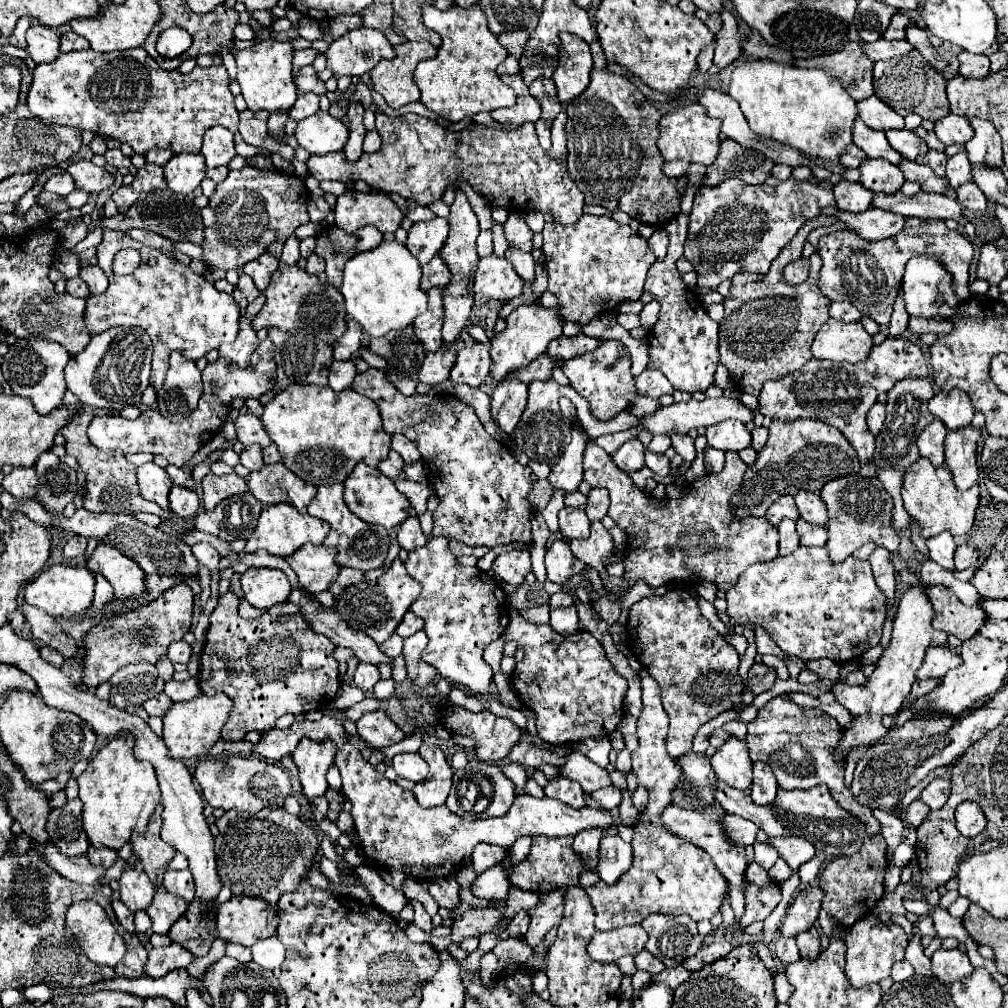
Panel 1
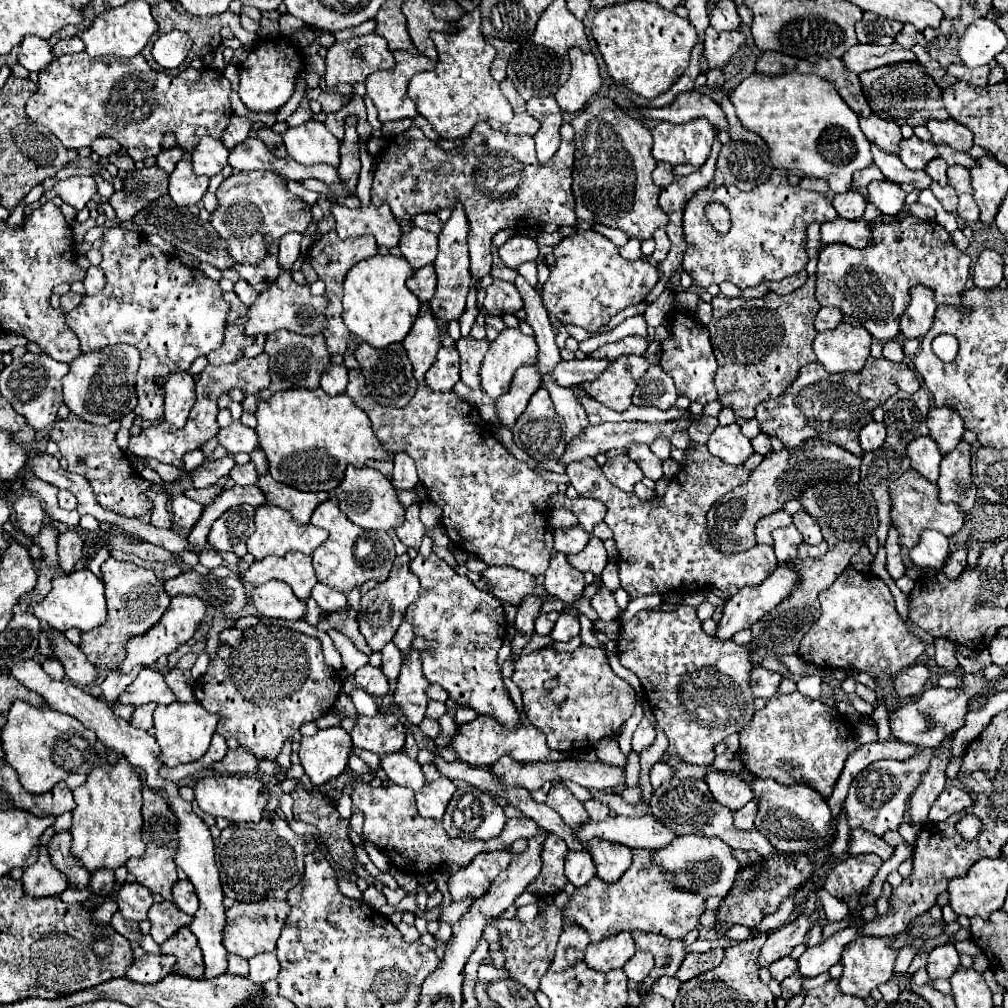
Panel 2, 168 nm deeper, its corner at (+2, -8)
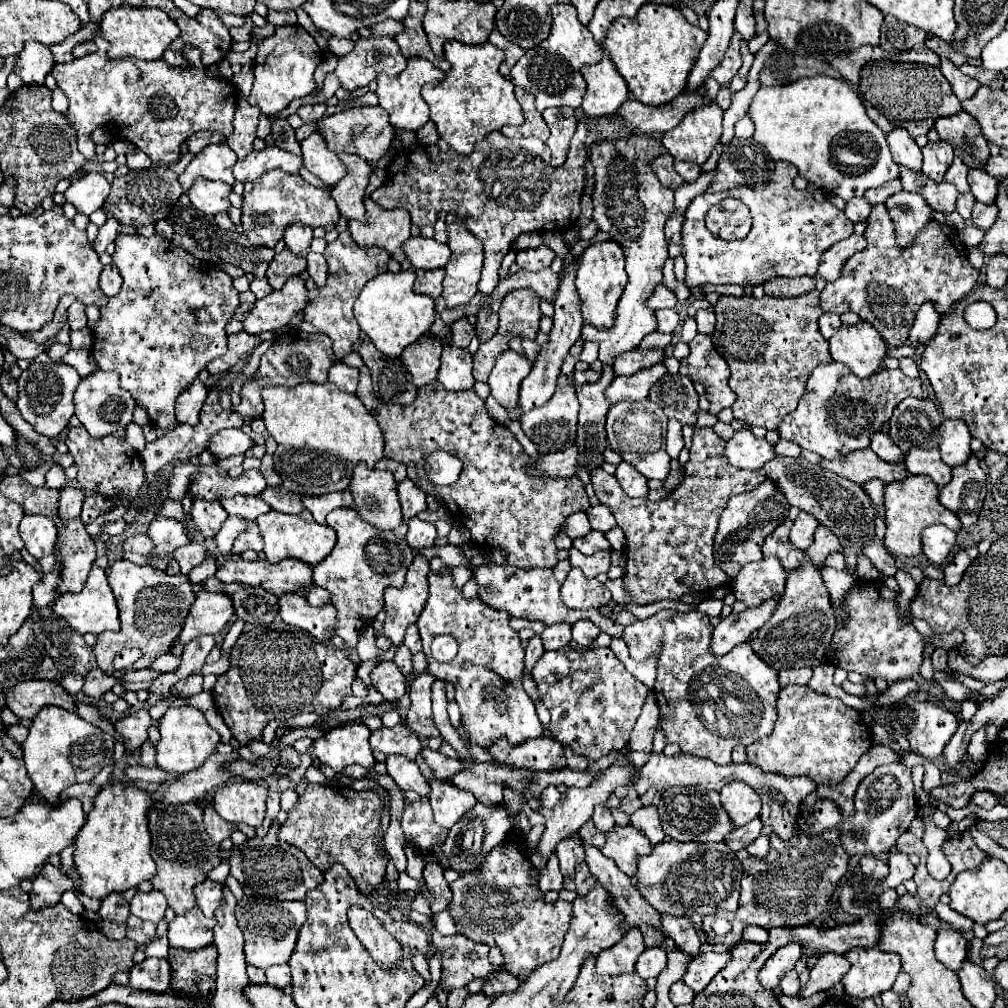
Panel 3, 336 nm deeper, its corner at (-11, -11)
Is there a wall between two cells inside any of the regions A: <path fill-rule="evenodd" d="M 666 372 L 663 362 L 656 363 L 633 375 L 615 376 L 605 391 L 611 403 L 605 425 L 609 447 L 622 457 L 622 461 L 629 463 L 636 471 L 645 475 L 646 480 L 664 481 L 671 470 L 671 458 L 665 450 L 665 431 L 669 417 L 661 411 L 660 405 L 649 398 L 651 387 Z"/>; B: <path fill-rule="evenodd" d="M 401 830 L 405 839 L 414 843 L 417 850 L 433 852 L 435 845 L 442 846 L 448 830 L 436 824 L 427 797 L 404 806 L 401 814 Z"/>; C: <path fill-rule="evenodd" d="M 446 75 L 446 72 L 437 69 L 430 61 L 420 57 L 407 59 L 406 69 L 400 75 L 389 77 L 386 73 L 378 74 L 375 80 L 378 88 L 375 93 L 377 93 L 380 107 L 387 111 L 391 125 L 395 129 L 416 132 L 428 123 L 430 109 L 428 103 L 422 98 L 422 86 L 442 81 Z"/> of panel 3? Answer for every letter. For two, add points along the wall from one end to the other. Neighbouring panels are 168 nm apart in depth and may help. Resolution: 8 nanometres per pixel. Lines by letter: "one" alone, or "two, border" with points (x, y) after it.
A: two, border (648, 398), (641, 400), (619, 400), (611, 405)
B: one
C: one

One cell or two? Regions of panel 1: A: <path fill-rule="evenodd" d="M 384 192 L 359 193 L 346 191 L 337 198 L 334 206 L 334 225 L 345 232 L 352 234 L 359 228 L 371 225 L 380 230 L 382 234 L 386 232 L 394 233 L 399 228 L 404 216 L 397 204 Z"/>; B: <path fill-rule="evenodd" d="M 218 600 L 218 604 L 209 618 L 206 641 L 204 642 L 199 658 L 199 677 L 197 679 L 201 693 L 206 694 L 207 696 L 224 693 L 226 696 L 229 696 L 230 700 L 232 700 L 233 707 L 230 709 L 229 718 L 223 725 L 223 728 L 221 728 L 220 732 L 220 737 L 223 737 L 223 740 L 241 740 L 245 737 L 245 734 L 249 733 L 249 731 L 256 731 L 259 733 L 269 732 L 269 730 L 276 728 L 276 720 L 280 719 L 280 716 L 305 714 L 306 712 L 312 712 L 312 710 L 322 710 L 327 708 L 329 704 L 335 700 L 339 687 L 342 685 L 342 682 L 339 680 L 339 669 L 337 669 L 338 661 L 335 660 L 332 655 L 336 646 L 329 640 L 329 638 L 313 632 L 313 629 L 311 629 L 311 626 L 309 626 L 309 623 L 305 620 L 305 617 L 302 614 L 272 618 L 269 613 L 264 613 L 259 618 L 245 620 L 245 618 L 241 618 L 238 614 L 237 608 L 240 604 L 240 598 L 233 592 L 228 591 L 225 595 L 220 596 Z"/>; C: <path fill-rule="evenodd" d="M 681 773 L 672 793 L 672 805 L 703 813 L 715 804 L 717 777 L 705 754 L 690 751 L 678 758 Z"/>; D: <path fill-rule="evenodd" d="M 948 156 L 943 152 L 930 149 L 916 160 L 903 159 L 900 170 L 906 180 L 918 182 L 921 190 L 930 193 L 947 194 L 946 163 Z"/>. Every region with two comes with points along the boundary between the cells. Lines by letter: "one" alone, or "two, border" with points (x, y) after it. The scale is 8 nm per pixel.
A: one
B: one
C: one
D: two, border (914, 161), (928, 165), (940, 177), (944, 178)

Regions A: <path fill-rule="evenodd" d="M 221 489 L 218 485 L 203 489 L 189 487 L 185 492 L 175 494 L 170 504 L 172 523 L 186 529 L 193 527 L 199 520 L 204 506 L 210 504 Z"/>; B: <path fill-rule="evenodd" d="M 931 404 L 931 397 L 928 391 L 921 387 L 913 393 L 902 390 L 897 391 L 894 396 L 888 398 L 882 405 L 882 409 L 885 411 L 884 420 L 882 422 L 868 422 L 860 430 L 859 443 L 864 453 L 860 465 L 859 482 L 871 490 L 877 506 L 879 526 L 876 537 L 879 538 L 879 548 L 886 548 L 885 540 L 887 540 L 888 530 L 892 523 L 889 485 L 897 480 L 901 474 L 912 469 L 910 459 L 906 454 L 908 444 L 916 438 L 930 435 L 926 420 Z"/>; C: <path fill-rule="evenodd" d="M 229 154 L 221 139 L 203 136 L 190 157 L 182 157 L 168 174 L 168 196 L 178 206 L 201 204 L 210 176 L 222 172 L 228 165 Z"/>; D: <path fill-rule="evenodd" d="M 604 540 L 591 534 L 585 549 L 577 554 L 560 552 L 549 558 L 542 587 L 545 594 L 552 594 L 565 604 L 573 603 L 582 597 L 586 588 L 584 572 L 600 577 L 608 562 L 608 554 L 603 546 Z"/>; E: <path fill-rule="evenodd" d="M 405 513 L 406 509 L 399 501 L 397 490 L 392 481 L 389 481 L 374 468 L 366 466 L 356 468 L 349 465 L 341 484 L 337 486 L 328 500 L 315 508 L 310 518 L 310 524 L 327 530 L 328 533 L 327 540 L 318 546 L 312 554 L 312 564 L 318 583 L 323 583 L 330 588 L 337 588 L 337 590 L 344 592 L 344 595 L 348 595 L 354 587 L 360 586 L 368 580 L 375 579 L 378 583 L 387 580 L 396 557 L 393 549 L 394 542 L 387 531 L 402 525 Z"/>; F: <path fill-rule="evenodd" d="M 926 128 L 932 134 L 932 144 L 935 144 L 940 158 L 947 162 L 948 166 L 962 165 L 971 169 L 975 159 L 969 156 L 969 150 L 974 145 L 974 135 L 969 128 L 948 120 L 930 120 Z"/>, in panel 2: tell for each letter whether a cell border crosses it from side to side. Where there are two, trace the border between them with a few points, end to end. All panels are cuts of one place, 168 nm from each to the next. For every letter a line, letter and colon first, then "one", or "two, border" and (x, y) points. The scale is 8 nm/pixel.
A: two, border (181, 493), (198, 501), (203, 506)
B: two, border (882, 421), (885, 429), (883, 443), (874, 450), (864, 452)
C: two, border (190, 157), (192, 171), (196, 175), (209, 177)
D: two, border (567, 555), (566, 561), (582, 573)
E: two, border (332, 495), (336, 498), (338, 507), (355, 524), (364, 529), (384, 530), (386, 532)
F: two, border (936, 145), (946, 144), (966, 153)

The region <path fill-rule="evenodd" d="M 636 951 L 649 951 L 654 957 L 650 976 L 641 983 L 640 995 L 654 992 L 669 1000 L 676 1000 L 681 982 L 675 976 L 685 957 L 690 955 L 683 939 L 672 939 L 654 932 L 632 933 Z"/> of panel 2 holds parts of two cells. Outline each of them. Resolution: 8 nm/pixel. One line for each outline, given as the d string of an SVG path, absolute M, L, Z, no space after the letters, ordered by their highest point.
M634 931L632 938L636 951L649 951L654 957L654 967L650 976L641 983L640 995L648 993L658 978L675 976L685 957L690 955L683 939L672 939L645 931Z
M663 976L655 980L654 985L650 988L650 992L654 992L656 995L674 1001L677 999L680 987L681 982L676 976Z

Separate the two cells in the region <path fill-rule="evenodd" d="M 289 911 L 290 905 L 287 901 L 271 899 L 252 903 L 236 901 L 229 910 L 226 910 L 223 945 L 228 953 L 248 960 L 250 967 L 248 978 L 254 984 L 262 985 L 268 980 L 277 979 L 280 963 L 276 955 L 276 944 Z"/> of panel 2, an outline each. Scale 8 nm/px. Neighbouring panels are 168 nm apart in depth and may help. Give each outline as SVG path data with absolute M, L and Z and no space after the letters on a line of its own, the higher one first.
M261 900L252 903L234 902L226 910L226 924L223 929L223 945L228 953L249 960L263 952L276 951L276 944L280 938L290 905L287 901Z
M276 951L263 952L248 960L250 971L248 978L254 984L265 984L268 980L277 979L280 971Z

